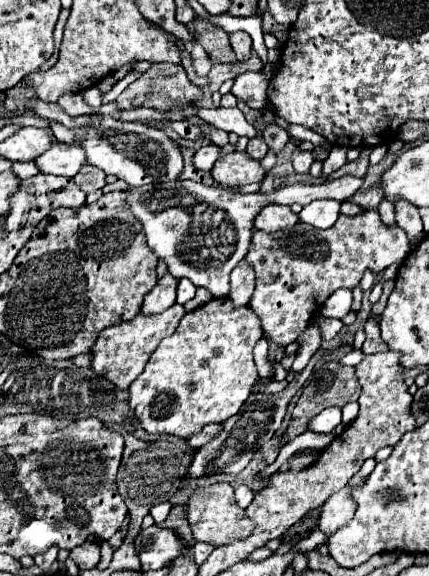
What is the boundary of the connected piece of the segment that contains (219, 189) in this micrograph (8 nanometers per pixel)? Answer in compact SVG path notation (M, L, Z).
M343 176L331 182L321 182L321 184L293 184L293 186L285 186L281 190L275 190L273 194L239 194L233 192L229 188L223 186L203 186L197 184L193 180L173 180L161 186L143 186L143 188L129 188L127 190L127 210L131 214L135 214L135 218L141 222L143 226L143 234L145 234L145 242L149 246L149 250L153 250L153 254L157 254L157 258L161 262L167 264L167 272L173 274L175 278L189 278L195 286L203 286L207 288L215 298L223 298L229 294L229 274L231 270L245 258L247 250L249 250L249 240L253 234L253 218L257 216L257 212L275 202L275 204L309 204L313 200L321 200L321 198L333 198L333 200L347 200L351 198L359 186L361 186L361 178L355 176Z

